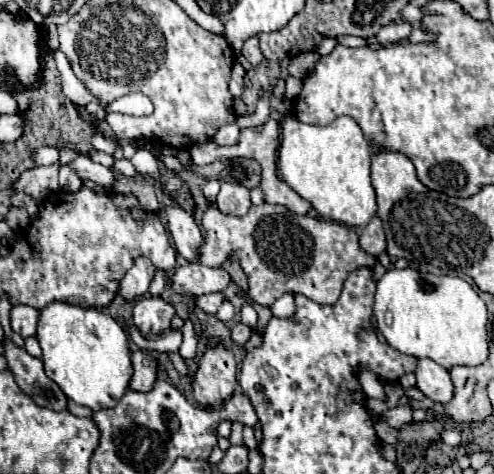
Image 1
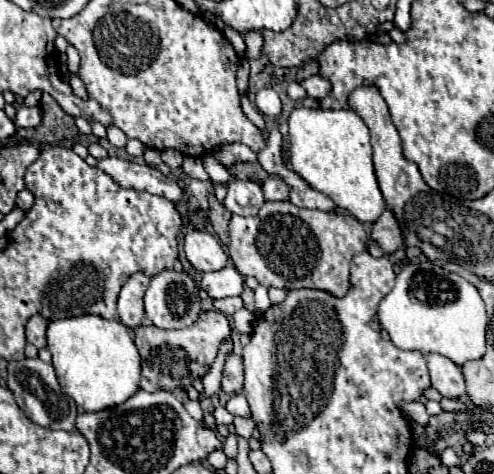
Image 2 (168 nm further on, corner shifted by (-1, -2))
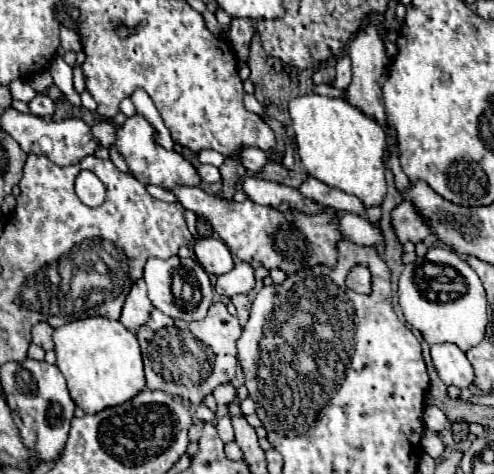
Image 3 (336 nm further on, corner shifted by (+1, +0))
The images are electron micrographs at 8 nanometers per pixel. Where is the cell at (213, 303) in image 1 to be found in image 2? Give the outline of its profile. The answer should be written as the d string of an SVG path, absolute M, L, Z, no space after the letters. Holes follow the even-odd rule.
M225 297L225 299L215 299L215 309L219 309L225 315L233 315L237 309L243 307L241 297Z

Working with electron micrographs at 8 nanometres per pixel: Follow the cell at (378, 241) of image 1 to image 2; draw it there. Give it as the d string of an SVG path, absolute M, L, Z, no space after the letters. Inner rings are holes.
M385 209L385 213L373 223L371 239L375 239L385 253L395 253L397 249L405 247L403 245L403 233L399 229L399 223L395 221L395 215L391 209Z

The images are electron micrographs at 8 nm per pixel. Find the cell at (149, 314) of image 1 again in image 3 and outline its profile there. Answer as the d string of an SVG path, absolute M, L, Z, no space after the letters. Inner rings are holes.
M149 259L145 265L143 281L147 283L147 293L155 309L165 313L171 319L181 319L181 321L199 321L205 317L211 299L213 299L213 287L209 281L209 275L203 271L203 267L195 259ZM175 287L177 295L175 295Z

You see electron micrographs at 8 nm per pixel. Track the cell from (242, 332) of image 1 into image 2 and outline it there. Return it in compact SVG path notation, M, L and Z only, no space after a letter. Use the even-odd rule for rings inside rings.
M231 353L225 361L221 389L225 393L239 393L243 389L243 363L241 363L241 357L237 357L235 353Z

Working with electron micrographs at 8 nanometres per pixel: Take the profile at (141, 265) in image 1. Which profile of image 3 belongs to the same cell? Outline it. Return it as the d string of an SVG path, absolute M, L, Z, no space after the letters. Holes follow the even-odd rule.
M139 279L133 283L127 299L125 299L125 305L123 305L123 313L121 313L121 323L131 331L135 333L147 319L149 319L149 313L151 313L153 305L149 303L149 297L147 297L147 289L145 289L145 281Z

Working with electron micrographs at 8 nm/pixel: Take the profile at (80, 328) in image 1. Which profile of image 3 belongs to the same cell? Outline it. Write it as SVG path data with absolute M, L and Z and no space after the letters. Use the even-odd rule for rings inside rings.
M87 317L65 323L53 331L57 367L67 379L69 395L85 413L121 405L145 387L143 359L135 333L107 317Z

